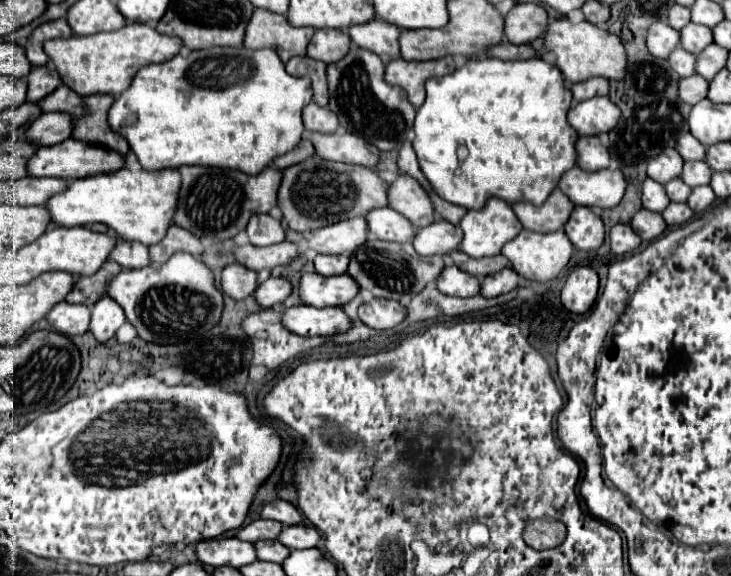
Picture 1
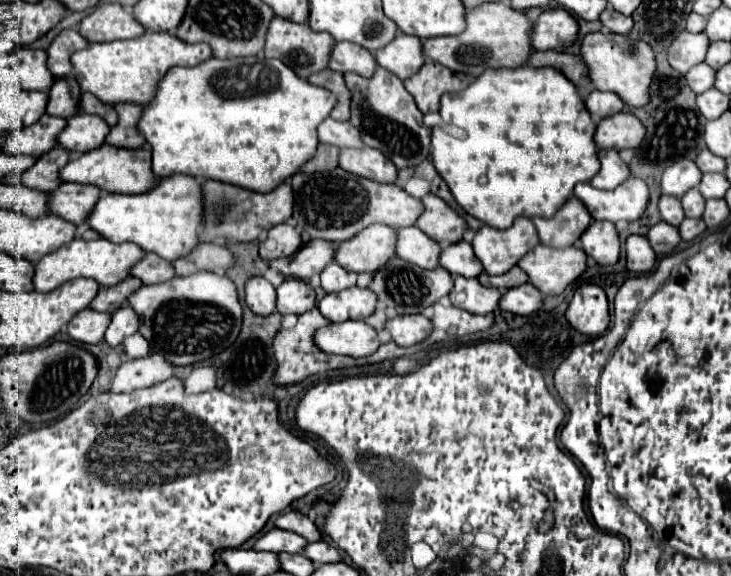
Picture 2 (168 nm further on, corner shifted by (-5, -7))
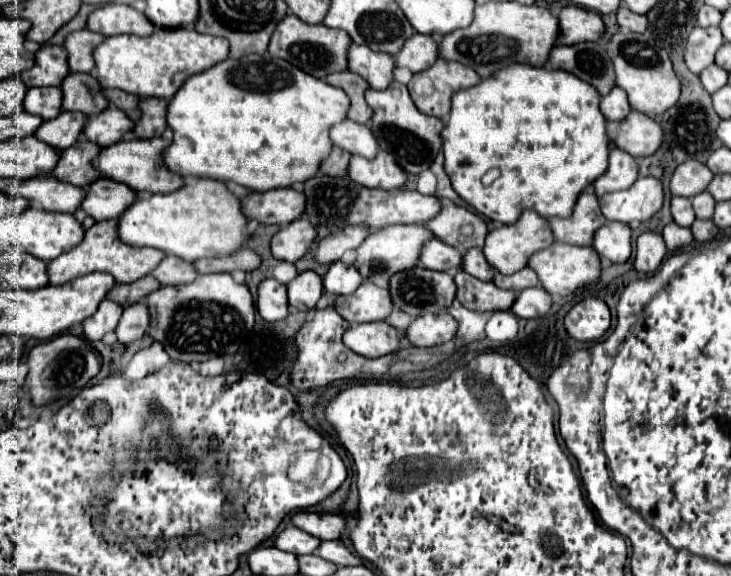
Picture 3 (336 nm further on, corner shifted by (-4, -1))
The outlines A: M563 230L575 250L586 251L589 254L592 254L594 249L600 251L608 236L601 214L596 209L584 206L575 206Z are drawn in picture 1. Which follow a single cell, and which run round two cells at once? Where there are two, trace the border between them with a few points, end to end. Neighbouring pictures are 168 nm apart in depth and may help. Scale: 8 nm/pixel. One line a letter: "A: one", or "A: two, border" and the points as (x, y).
A: one

